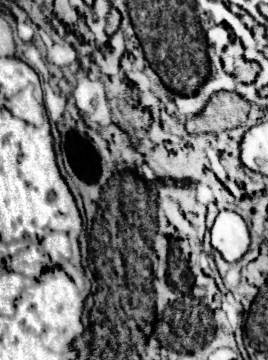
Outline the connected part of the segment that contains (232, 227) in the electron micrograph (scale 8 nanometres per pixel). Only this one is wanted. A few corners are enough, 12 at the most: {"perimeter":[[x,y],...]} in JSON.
{"perimeter":[[222,210],[212,246],[224,260],[240,260],[250,230],[236,212]]}

